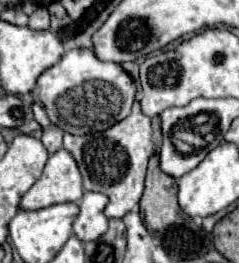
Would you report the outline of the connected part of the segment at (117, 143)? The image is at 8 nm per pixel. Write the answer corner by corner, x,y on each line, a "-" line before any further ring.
134,102
132,114
122,122
114,124
102,134
88,136
72,136
64,134
64,148
72,152
80,174
84,178
84,190
102,192
110,198
104,214
108,218
122,218
126,212
136,207
144,192
144,176
150,158
154,153
152,144
152,128
150,118
140,112
140,104

